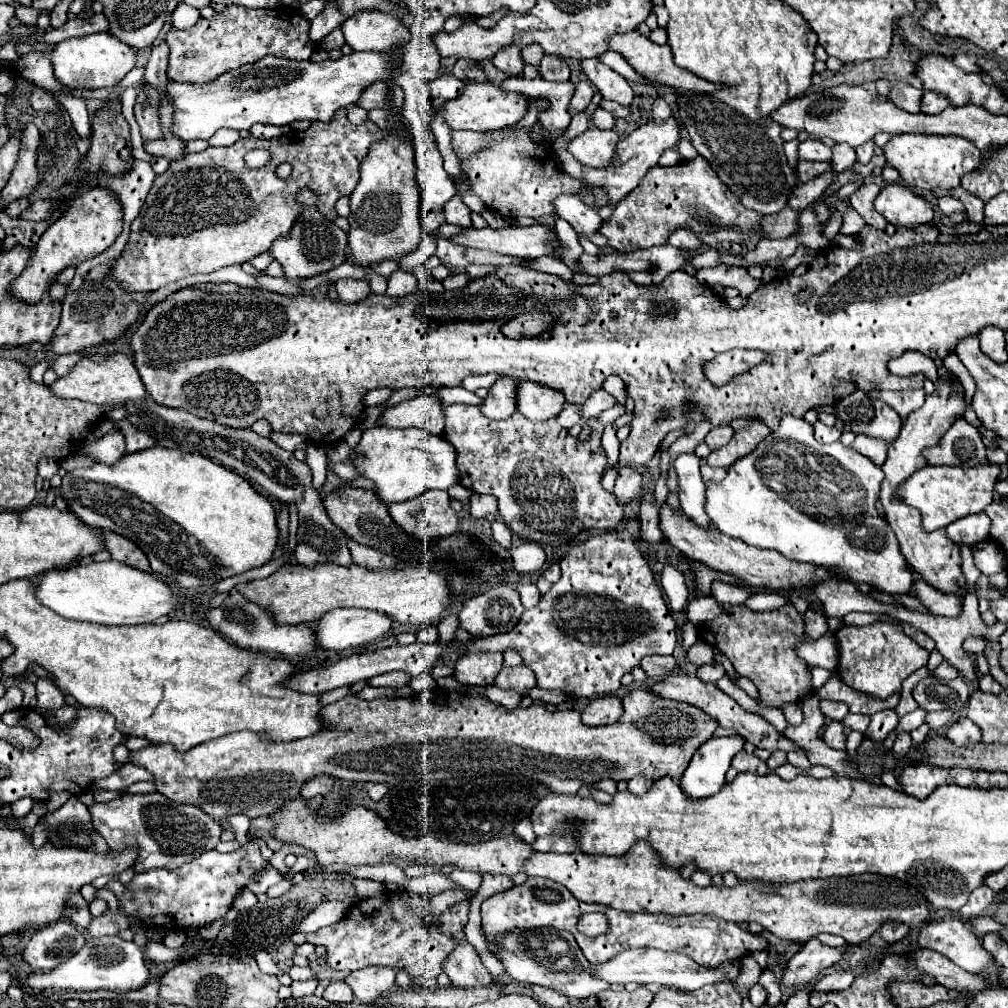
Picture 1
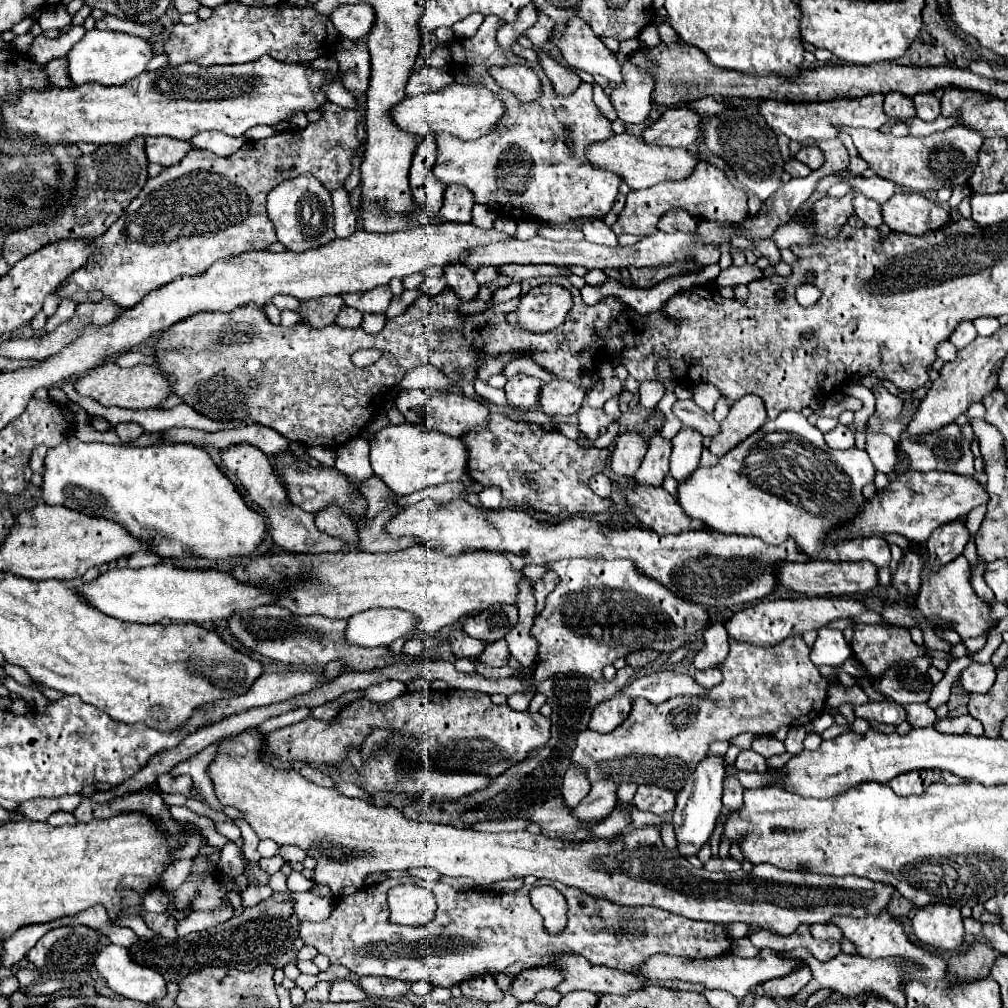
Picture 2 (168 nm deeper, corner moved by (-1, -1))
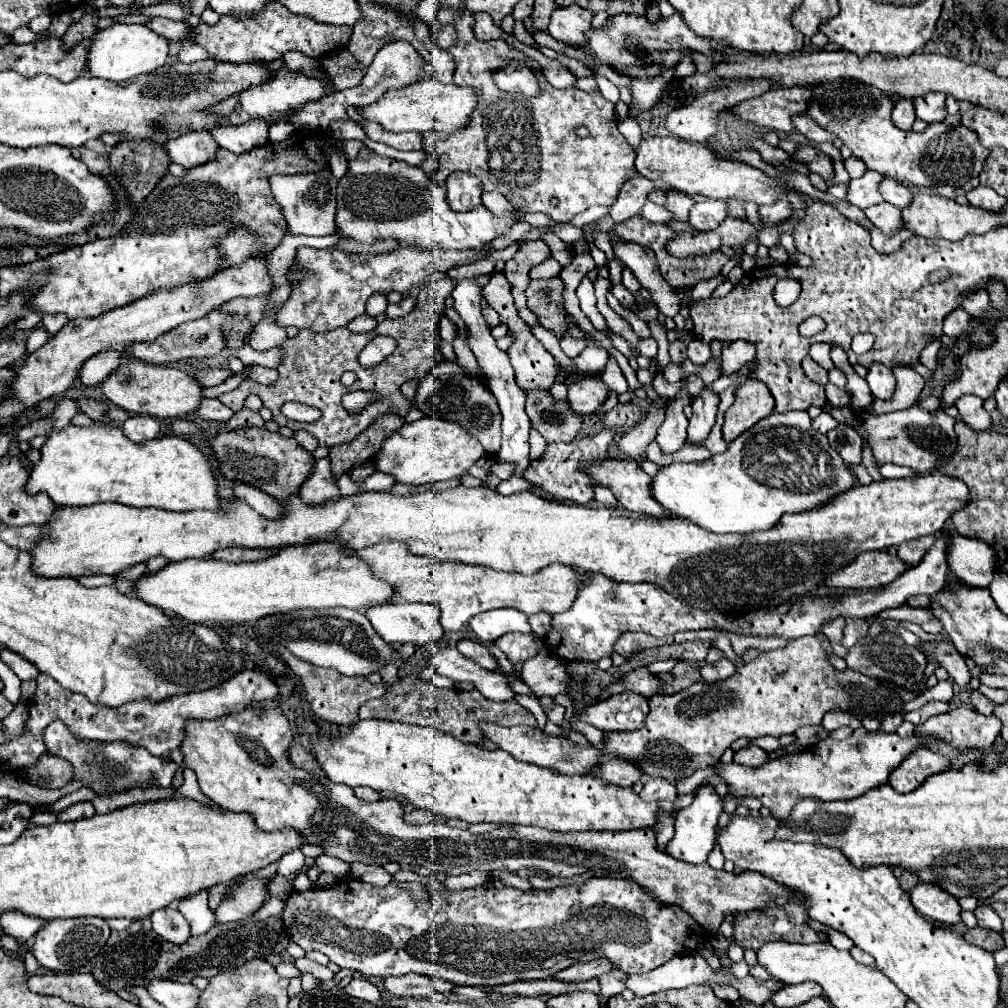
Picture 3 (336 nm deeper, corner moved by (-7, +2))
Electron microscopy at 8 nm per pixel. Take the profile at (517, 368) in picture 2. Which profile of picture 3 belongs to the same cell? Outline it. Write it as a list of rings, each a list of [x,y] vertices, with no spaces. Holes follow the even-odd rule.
[[[588,346],[588,348],[576,358],[576,364],[578,364],[578,370],[580,370],[580,372],[574,374],[574,376],[570,376],[570,380],[582,376],[584,372],[592,372],[592,374],[602,372],[604,366],[606,366],[606,362],[608,362],[608,352],[606,352],[602,346]]]

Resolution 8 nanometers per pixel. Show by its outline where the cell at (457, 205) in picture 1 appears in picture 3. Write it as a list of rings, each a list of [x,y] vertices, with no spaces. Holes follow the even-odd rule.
[[[452,174],[446,182],[446,188],[448,188],[446,200],[456,212],[466,212],[482,204],[480,180],[472,174]]]

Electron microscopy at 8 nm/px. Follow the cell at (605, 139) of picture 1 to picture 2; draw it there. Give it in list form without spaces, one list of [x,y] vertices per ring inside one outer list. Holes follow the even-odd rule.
[[[628,133],[612,135],[606,141],[596,141],[594,145],[588,145],[586,159],[596,169],[612,169],[614,173],[620,173],[620,177],[628,183],[630,189],[646,189],[646,187],[652,187],[652,185],[668,181],[668,179],[674,179],[674,181],[684,179],[692,173],[692,169],[698,161],[696,153],[692,153],[692,151],[646,145],[640,137],[634,137]]]

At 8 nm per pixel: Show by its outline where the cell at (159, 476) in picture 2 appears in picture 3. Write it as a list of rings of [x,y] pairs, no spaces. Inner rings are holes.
[[[68,424],[62,430],[52,430],[40,448],[40,460],[32,466],[30,478],[26,482],[28,494],[46,492],[56,506],[90,506],[98,502],[118,502],[134,508],[164,508],[164,510],[218,510],[216,498],[216,480],[208,460],[202,452],[180,436],[162,436],[136,444],[124,436],[118,426],[74,426]]]

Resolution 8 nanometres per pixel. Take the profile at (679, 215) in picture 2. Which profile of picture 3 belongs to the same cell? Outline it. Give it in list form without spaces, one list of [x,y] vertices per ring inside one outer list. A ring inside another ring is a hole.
[[[668,188],[668,198],[666,198],[666,208],[670,210],[670,212],[674,212],[674,216],[676,216],[676,220],[688,220],[688,210],[692,208],[692,204],[696,202],[696,198],[692,198],[692,196],[688,196],[688,194],[684,194],[684,192],[680,192],[680,190],[672,190],[672,188]]]

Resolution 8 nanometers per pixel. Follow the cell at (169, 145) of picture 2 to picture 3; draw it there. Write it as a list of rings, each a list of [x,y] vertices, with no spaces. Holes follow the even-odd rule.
[[[192,132],[192,134],[182,134],[178,138],[166,140],[164,144],[168,156],[172,162],[184,166],[186,170],[194,166],[202,166],[204,162],[212,160],[218,152],[218,144],[212,138],[210,132]]]

